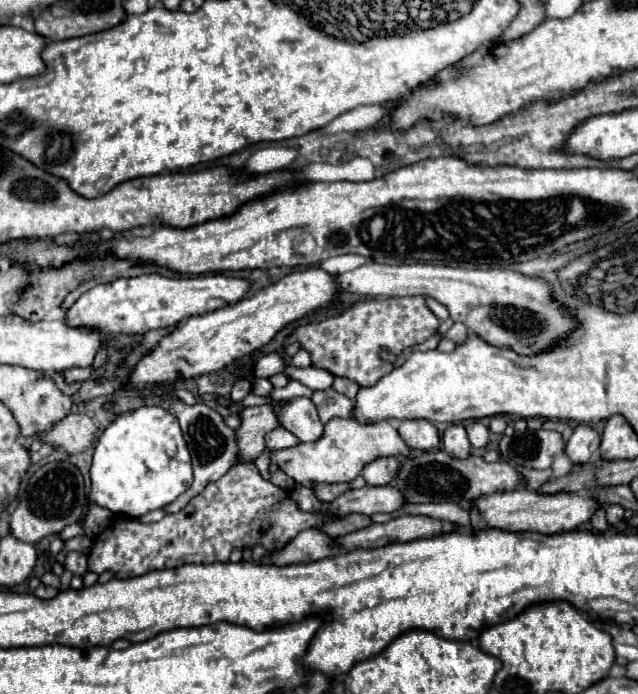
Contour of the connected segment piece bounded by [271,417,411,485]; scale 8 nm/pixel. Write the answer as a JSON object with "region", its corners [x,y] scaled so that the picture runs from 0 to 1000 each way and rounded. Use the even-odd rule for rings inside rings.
{"region":[[[519,604],[509,612],[506,630],[494,638],[469,638],[466,644],[444,647],[444,650],[425,650],[425,664],[437,670],[456,690],[462,690],[469,699],[484,699],[491,693],[497,696],[547,696],[553,693],[566,676],[594,661],[594,659],[622,659],[638,661],[644,659],[644,647],[638,638],[625,630],[622,618],[610,607],[594,607],[582,612],[569,612],[547,604]]]}

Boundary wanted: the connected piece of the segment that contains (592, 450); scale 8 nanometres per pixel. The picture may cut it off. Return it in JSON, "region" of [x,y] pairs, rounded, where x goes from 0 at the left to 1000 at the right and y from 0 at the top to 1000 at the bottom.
{"region":[[[904,612],[895,633],[889,635],[889,644],[886,644],[886,653],[892,656],[892,661],[904,670],[914,670],[920,667],[939,647],[939,624],[923,615],[923,612]]]}

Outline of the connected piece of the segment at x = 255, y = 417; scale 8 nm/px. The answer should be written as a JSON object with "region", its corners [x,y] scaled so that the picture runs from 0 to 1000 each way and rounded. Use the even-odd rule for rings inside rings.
{"region":[[[428,584],[412,586],[387,586],[378,595],[381,607],[371,618],[371,641],[375,641],[375,664],[397,664],[415,647],[415,627],[425,618],[437,615],[437,604],[431,601]]]}

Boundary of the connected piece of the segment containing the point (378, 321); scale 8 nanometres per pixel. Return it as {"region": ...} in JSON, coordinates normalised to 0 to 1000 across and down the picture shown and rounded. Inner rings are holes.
{"region":[[[610,428],[566,434],[541,445],[534,454],[475,468],[459,483],[453,483],[447,494],[453,497],[469,491],[475,503],[484,506],[491,529],[509,532],[531,543],[544,543],[566,558],[578,558],[616,535],[613,523],[594,517],[597,500],[607,500],[616,512],[625,512],[632,503],[669,491],[685,480],[685,471],[688,460],[666,439],[666,428]]]}

